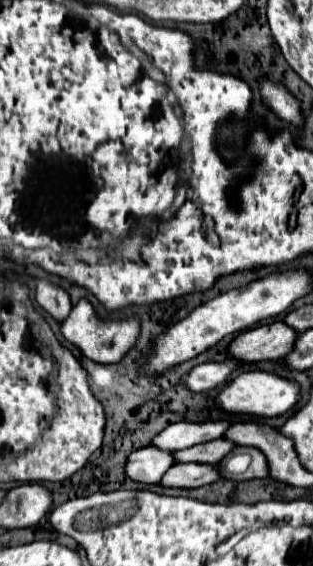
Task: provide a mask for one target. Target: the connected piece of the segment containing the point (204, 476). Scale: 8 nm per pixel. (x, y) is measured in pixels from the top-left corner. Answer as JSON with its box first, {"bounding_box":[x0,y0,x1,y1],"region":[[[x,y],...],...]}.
{"bounding_box":[159,463,219,489],"region":[[[177,463],[173,465],[159,481],[161,487],[179,487],[179,489],[195,489],[219,481],[215,465],[205,463]]]}

